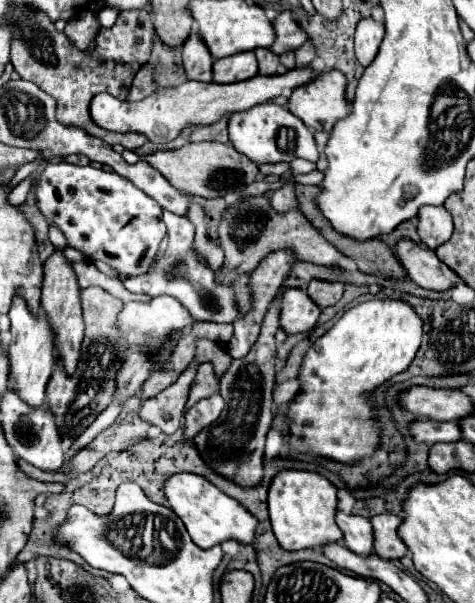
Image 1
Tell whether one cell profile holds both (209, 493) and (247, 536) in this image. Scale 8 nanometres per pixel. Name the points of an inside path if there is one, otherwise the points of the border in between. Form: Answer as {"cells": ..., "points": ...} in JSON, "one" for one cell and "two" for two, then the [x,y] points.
{"cells":"one","points":[[220,515],[240,531]]}

